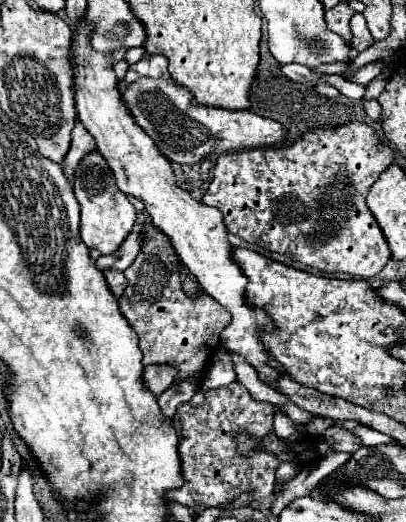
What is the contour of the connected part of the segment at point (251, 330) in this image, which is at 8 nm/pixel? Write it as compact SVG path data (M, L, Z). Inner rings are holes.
M80 24L80 30L76 32L76 50L72 54L76 62L74 98L76 98L76 112L80 122L84 122L88 132L96 138L98 152L106 158L118 188L142 200L152 224L164 230L168 238L172 238L172 244L176 246L176 252L182 264L198 278L200 286L214 300L218 300L226 310L230 310L232 320L220 334L222 344L228 350L240 354L248 364L252 364L258 370L260 380L264 380L266 384L276 384L282 372L266 364L272 360L272 356L268 348L262 344L262 334L276 332L276 324L272 322L266 310L252 306L246 300L248 278L244 276L242 268L234 260L234 248L228 240L228 228L224 224L222 212L194 200L186 190L182 190L176 184L176 176L172 172L170 160L160 154L152 138L134 122L126 106L122 104L120 94L116 90L118 82L112 70L112 56L92 52L88 44L88 34L90 30L86 28L86 24Z

